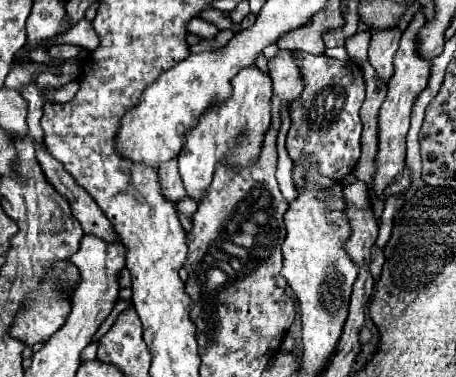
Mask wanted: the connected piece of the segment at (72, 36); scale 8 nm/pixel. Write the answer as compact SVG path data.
M82 18L78 24L74 24L70 28L70 32L66 32L66 36L62 36L62 44L76 44L86 48L88 52L94 52L100 46L100 38L92 26L92 22L88 22L86 18Z

